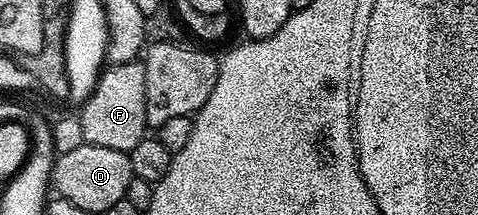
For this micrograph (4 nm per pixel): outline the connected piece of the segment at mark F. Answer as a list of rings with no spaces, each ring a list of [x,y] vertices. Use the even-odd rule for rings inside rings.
[[[135,60],[125,62],[119,66],[107,65],[98,76],[89,98],[81,103],[80,117],[84,128],[84,143],[100,148],[116,148],[117,150],[130,151],[140,144],[140,140],[147,137],[146,109],[144,108],[144,68],[142,62]]]

